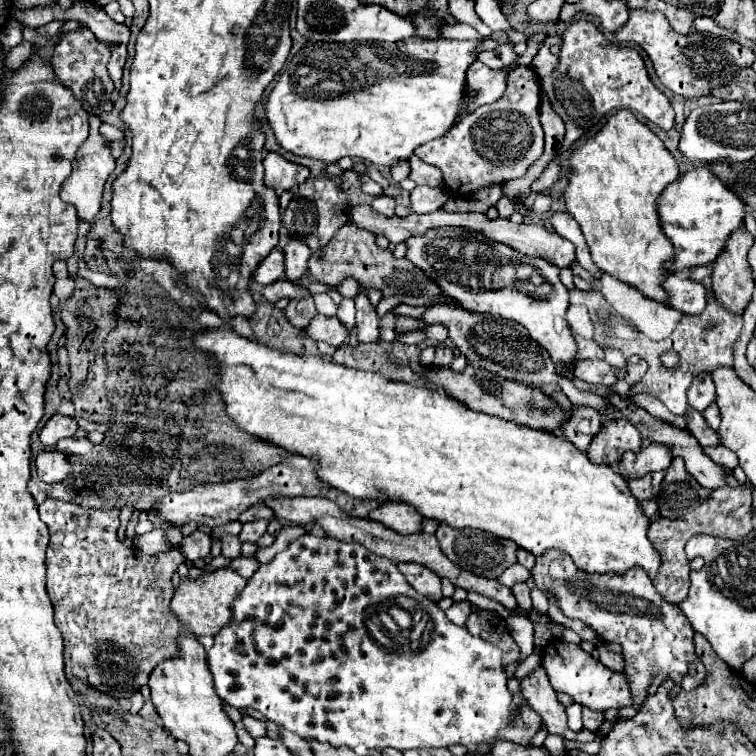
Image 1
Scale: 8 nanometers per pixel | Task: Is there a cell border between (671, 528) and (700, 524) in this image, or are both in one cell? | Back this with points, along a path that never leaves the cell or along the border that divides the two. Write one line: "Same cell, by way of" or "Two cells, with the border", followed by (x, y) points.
Same cell, by way of (686, 527)

